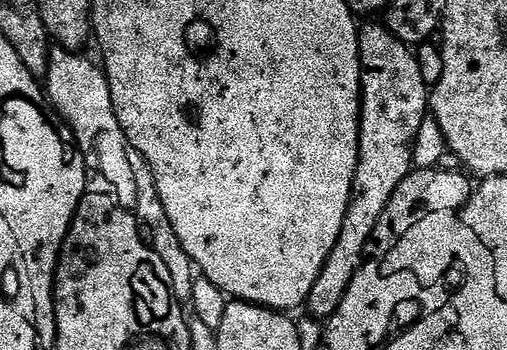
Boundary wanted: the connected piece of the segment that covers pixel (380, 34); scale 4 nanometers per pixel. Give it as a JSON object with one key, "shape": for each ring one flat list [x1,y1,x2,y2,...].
{"shape":[[369,21,369,23,360,28,357,44,359,45,359,49,361,50,361,60,362,62,369,63,371,61,372,65,377,67,377,71,368,72,367,78,362,82,361,85,361,159,357,163,357,176,355,177,355,181,353,182,353,193,354,196,349,200,349,208,347,209,347,217,345,218,345,224,343,225,343,229,339,233,339,241,335,241,335,249,331,249,331,257,327,257,327,261,323,265,323,269,319,273,319,281,315,281,315,289,311,289,311,293,309,294,309,301,307,304,308,314,312,316,312,318,318,321,327,321,330,319,332,315,339,309,339,305,343,301,343,297,347,293,347,289,351,285,351,281,355,277,355,273,360,269,362,263,366,257,366,247,369,243,369,238,372,236,373,230,375,229,375,225,379,221,379,217,383,212,387,209,387,205,391,201,391,197,395,193,395,189,399,189,399,185,406,179,409,175,409,172,414,170,413,166,413,143,417,139,417,134,419,133,419,125,423,125,423,121,427,118,427,112,431,107,431,91,427,86,425,88,425,75,421,72,421,67,417,64,417,59,412,55,410,44,404,43,402,39,398,39,396,35,393,34,392,31,389,30,388,27,382,25,377,21]]}

